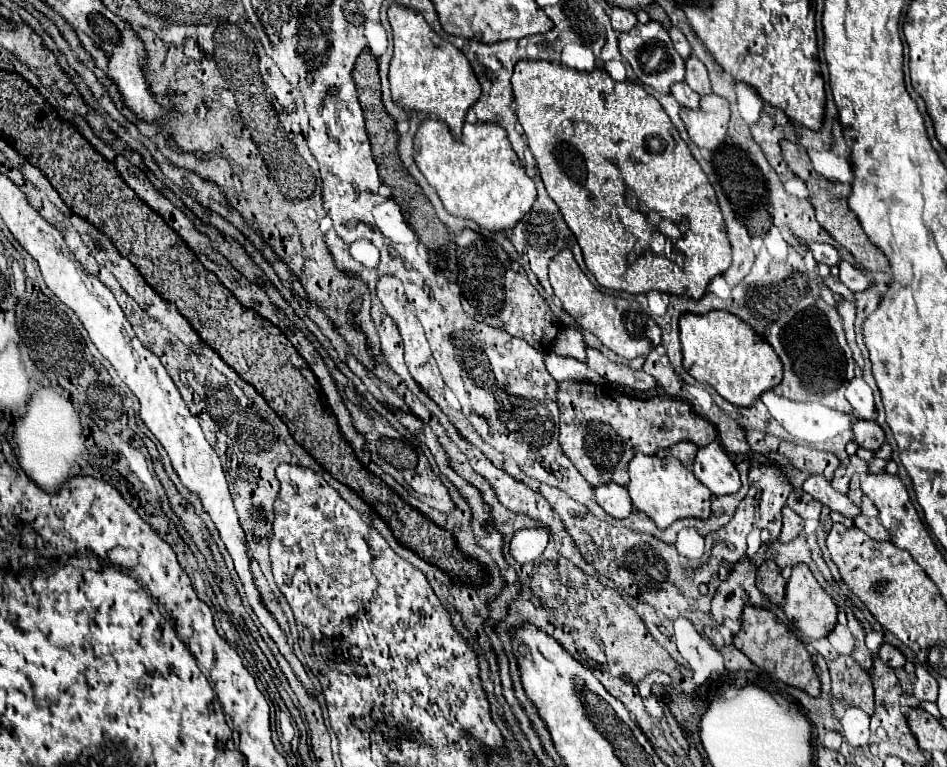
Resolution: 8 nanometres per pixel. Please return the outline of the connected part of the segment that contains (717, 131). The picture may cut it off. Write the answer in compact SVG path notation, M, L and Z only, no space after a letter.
M710 94L702 98L702 110L686 110L682 108L682 120L694 144L698 148L716 150L724 144L728 136L728 122L730 110L726 98L718 94Z

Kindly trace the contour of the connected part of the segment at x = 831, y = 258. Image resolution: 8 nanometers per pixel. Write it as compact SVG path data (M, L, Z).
M808 244L808 246L804 246L806 248L806 252L816 260L816 262L824 262L824 264L828 264L828 266L836 266L836 264L840 264L840 254L836 252L836 248L834 246L830 246L830 244Z

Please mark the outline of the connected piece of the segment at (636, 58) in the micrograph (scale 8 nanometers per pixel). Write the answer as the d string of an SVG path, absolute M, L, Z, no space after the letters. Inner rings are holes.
M652 20L648 24L638 24L634 30L626 32L626 34L620 34L618 42L620 42L618 44L620 46L620 54L624 56L624 60L628 60L628 64L632 66L632 70L636 72L636 76L640 78L642 84L652 86L660 94L670 94L670 86L672 84L684 82L686 64L674 52L670 34L668 34L668 30L660 22Z

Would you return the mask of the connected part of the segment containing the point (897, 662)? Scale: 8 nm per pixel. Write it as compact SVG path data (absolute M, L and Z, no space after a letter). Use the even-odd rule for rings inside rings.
M882 644L878 656L880 656L880 660L882 660L884 664L888 664L888 666L892 666L892 668L902 668L904 662L906 662L906 658L902 656L902 652L896 650L896 648L890 646L890 644Z

